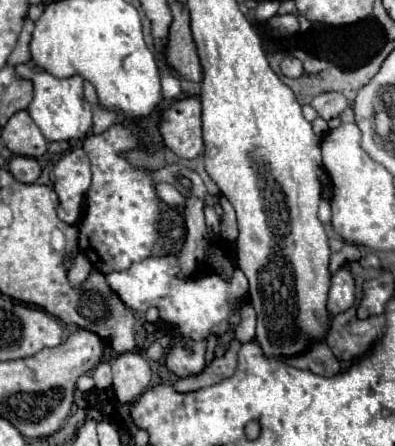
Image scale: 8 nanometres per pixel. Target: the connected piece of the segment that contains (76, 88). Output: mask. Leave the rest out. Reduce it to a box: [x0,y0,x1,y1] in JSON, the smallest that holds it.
[16,65,92,141]

